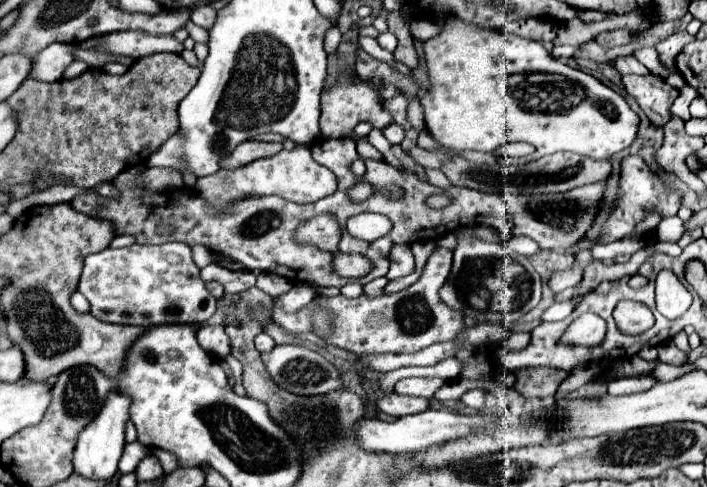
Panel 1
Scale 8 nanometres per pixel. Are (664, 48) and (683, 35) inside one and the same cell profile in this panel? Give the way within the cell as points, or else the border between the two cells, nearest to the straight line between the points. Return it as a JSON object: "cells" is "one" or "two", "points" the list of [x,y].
{"cells":"one","points":[[665,47]]}

